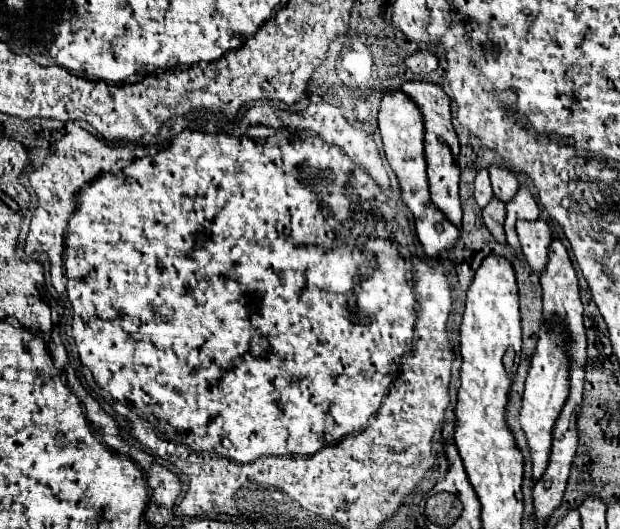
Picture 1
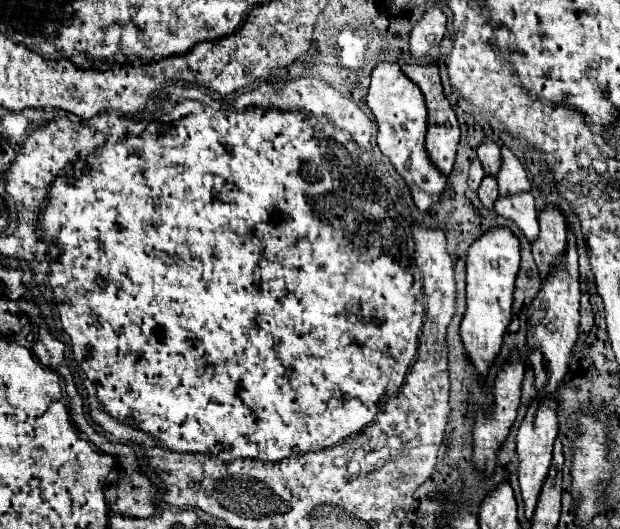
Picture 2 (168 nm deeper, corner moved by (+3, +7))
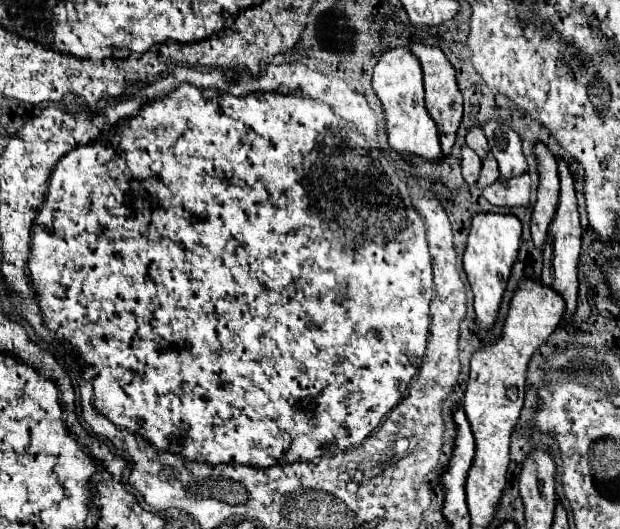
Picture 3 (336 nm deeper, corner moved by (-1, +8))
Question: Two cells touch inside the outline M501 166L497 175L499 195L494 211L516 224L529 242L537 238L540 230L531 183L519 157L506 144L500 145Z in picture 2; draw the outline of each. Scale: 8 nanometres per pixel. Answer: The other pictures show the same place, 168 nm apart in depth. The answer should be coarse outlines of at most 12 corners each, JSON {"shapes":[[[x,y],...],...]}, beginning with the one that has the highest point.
{"shapes":[[[500,145],[500,196],[531,191],[519,157]],[[533,193],[498,196],[494,211],[529,242],[540,230]]]}

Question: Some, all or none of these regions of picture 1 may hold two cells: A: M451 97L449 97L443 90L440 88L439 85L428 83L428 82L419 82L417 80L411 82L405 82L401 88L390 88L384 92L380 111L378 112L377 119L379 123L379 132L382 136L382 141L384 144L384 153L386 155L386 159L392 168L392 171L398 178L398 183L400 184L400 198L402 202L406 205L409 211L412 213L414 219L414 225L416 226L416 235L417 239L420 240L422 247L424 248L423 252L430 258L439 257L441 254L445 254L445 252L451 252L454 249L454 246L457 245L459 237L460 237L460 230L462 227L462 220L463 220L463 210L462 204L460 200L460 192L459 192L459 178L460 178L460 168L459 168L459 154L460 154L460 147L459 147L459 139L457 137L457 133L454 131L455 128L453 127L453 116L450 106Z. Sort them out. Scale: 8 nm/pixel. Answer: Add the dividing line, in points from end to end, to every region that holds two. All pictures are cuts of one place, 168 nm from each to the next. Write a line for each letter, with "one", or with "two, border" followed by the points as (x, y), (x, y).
A: two, border (401, 88), (418, 109), (423, 121), (424, 157), (431, 202), (459, 230)

